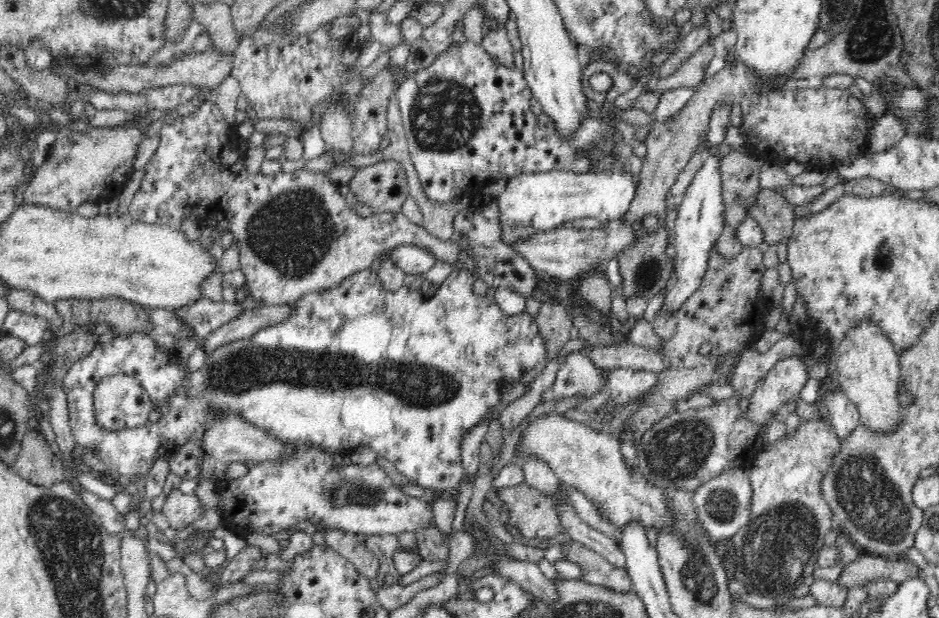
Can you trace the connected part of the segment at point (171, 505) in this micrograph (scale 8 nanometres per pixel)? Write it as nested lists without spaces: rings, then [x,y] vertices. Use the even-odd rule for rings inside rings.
[[[173,489],[165,496],[161,512],[166,516],[169,526],[180,531],[200,519],[204,511],[204,506],[196,494],[182,494],[180,490]]]

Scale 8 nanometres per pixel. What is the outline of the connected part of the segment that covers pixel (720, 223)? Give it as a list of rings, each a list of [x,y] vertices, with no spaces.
[[[723,103],[714,109],[708,126],[708,151],[703,157],[703,165],[695,174],[693,181],[679,199],[678,215],[674,223],[674,246],[676,283],[666,294],[661,312],[674,312],[698,290],[702,278],[708,270],[708,258],[712,246],[717,244],[724,228],[724,199],[722,199],[722,181],[720,157],[717,156],[719,144],[725,142],[726,127],[730,125],[730,111],[733,106]]]

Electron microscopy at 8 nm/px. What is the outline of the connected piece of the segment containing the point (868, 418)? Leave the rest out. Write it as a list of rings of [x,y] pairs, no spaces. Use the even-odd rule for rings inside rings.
[[[862,318],[836,345],[829,358],[827,374],[858,409],[859,422],[874,433],[892,433],[902,422],[903,406],[898,401],[901,374],[893,344],[873,320]]]

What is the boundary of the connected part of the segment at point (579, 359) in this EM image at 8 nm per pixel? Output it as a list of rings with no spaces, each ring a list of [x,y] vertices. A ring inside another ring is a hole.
[[[579,351],[571,352],[570,356],[560,365],[554,384],[546,392],[543,392],[540,402],[541,400],[557,400],[559,398],[568,398],[568,396],[578,396],[578,394],[590,397],[599,393],[606,386],[608,386],[606,370],[594,365],[584,353],[580,353]]]

